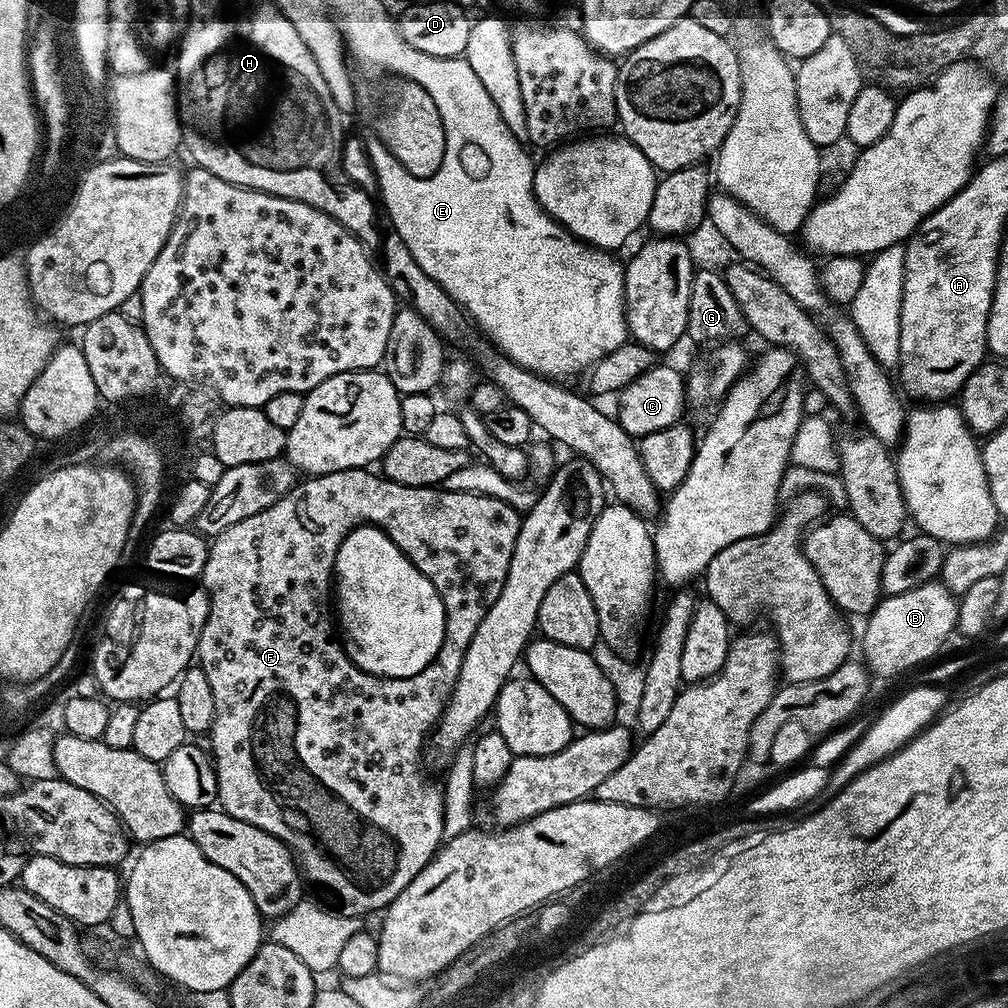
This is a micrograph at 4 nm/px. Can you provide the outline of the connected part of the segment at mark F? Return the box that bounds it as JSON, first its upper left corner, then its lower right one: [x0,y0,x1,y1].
[186,466,514,918]

